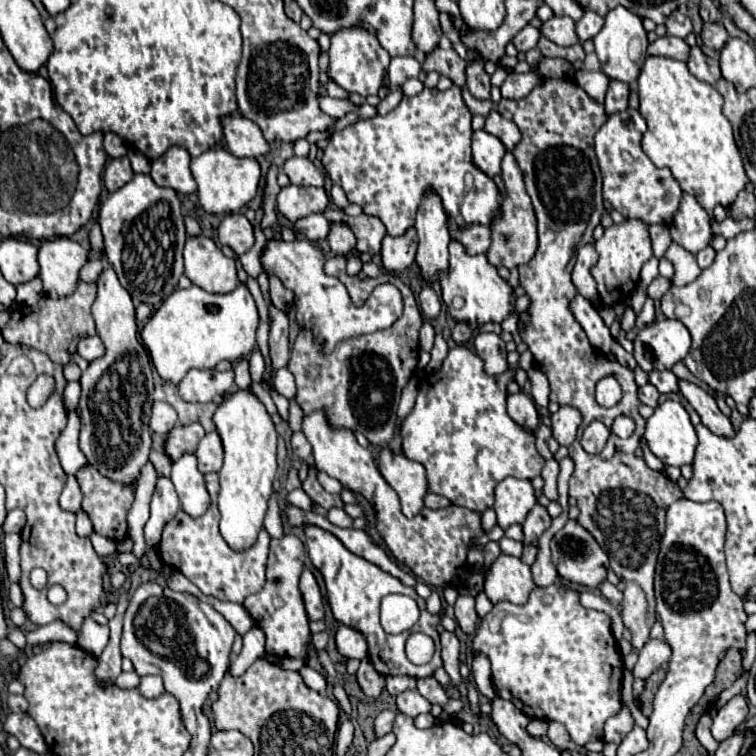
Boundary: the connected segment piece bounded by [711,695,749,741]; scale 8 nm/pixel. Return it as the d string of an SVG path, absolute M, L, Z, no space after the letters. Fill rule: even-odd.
M743 695L733 697L727 705L723 705L717 713L717 717L713 719L713 727L711 733L717 741L725 741L727 737L731 737L735 733L735 729L747 719L747 701Z

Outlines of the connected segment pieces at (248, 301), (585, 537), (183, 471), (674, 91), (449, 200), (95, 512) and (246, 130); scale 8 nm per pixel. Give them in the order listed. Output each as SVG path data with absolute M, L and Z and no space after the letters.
M245 283L223 295L209 295L197 285L175 289L145 323L141 337L151 353L157 373L171 383L179 383L189 369L213 369L219 361L247 357L255 345L259 313Z
M569 519L565 523L565 527L559 533L555 533L555 537L551 541L551 553L553 553L553 563L559 571L559 575L575 585L585 585L585 587L595 589L607 577L609 559L607 559L605 551L599 547L599 543L593 539L593 535L573 519Z
M183 455L179 461L173 463L171 481L179 493L181 507L189 517L201 517L211 505L211 495L207 493L203 473L197 469L195 455Z
M649 55L641 75L639 75L639 113L647 121L647 133L643 137L643 151L647 157L657 165L657 167L667 167L671 169L675 181L681 185L685 193L691 193L697 197L697 201L711 213L715 205L731 205L735 201L737 193L745 189L747 185L747 175L743 169L743 161L739 155L739 149L733 139L733 129L727 117L721 113L723 107L723 97L721 93L705 83L699 81L683 61L675 61L669 57L653 57Z
M453 85L447 91L423 89L415 97L403 97L403 101L387 115L375 115L373 119L361 119L331 135L329 145L323 151L321 163L333 183L341 185L351 203L357 203L363 213L377 215L387 227L389 235L403 235L407 227L415 223L415 211L421 197L431 185L443 199L447 213L449 233L453 239L461 241L467 253L485 253L491 243L491 217L499 215L499 191L491 177L479 171L471 161L471 113L461 99L461 89Z
M83 465L79 473L75 473L75 479L79 481L79 489L83 495L81 507L89 515L95 533L111 539L111 541L123 541L127 537L127 503L133 503L135 497L135 481L129 485L123 485L119 481L111 481L103 477L93 465Z
M239 113L223 115L223 137L227 141L227 147L237 157L261 157L269 151L269 145L259 133L259 127L253 121L247 121L247 117Z

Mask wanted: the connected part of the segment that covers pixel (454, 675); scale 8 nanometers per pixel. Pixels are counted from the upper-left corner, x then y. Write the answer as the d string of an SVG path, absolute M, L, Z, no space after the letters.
M443 631L441 633L441 657L443 667L451 677L451 683L455 687L461 685L461 673L459 673L459 639L455 633Z

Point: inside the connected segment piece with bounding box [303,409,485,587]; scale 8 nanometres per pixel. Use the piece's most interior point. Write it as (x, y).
(433, 544)

